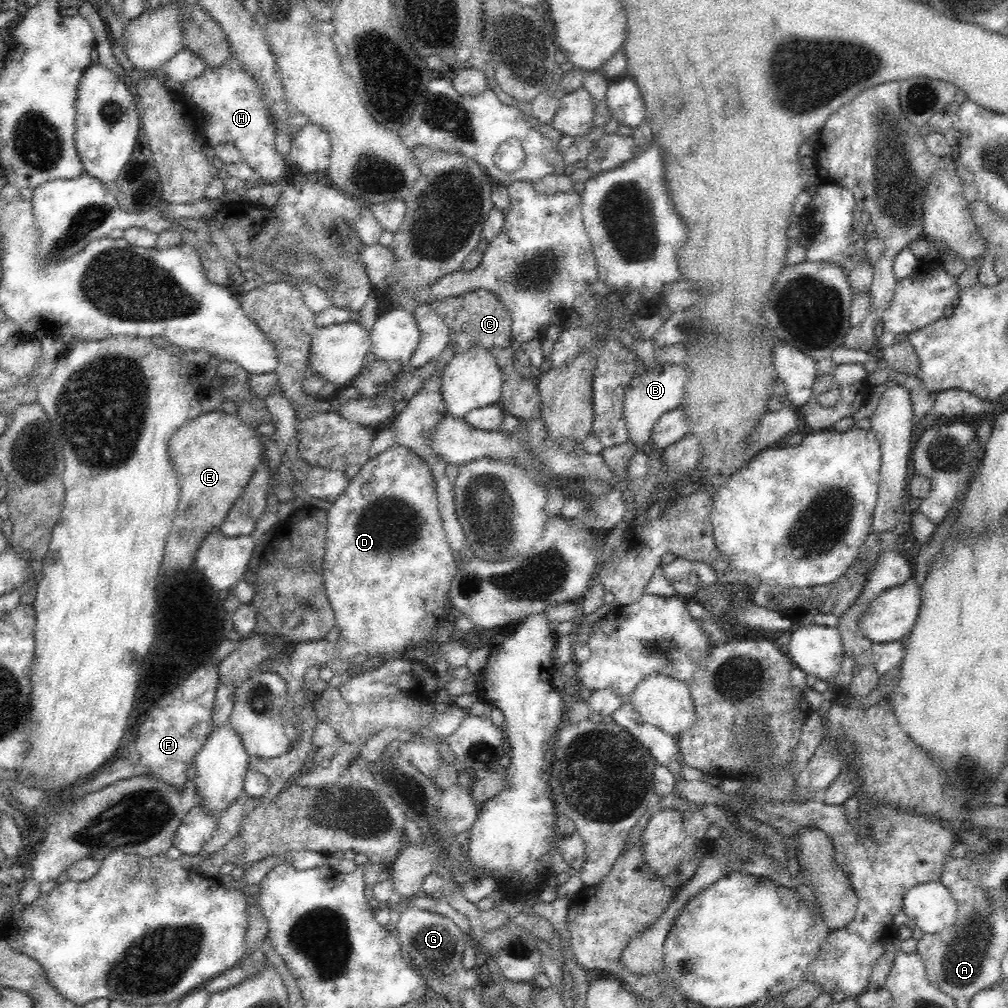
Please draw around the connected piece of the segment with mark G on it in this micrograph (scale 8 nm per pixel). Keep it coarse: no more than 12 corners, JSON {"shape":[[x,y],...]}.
{"shape":[[403,908],[402,958],[424,981],[461,969],[467,936],[446,916]]}

